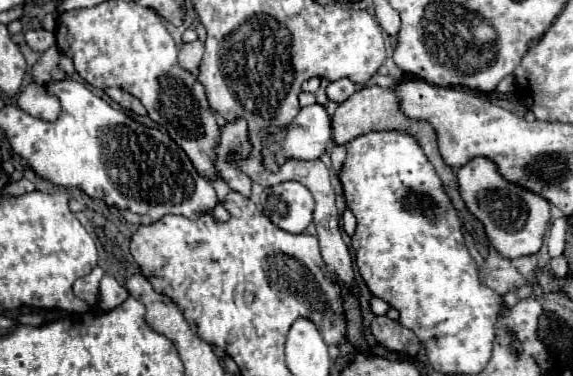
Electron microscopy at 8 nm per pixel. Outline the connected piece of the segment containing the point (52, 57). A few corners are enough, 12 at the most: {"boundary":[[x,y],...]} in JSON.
{"boundary":[[57,46],[31,68],[33,82],[47,84],[67,74],[57,66]]}

